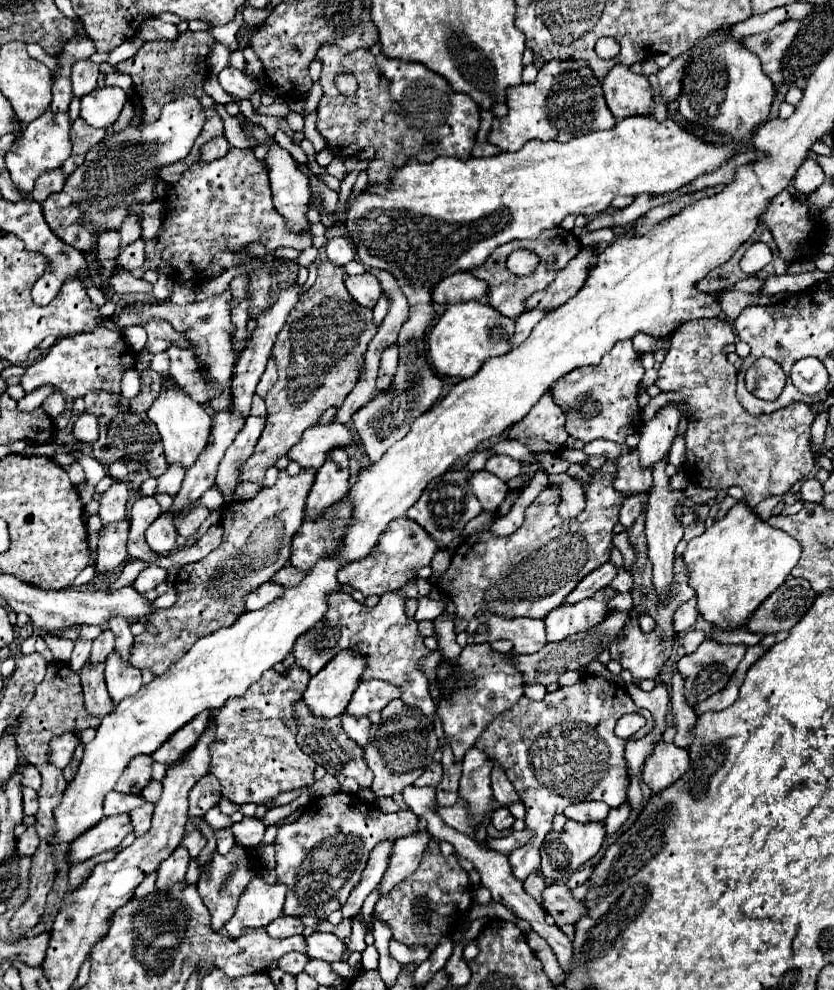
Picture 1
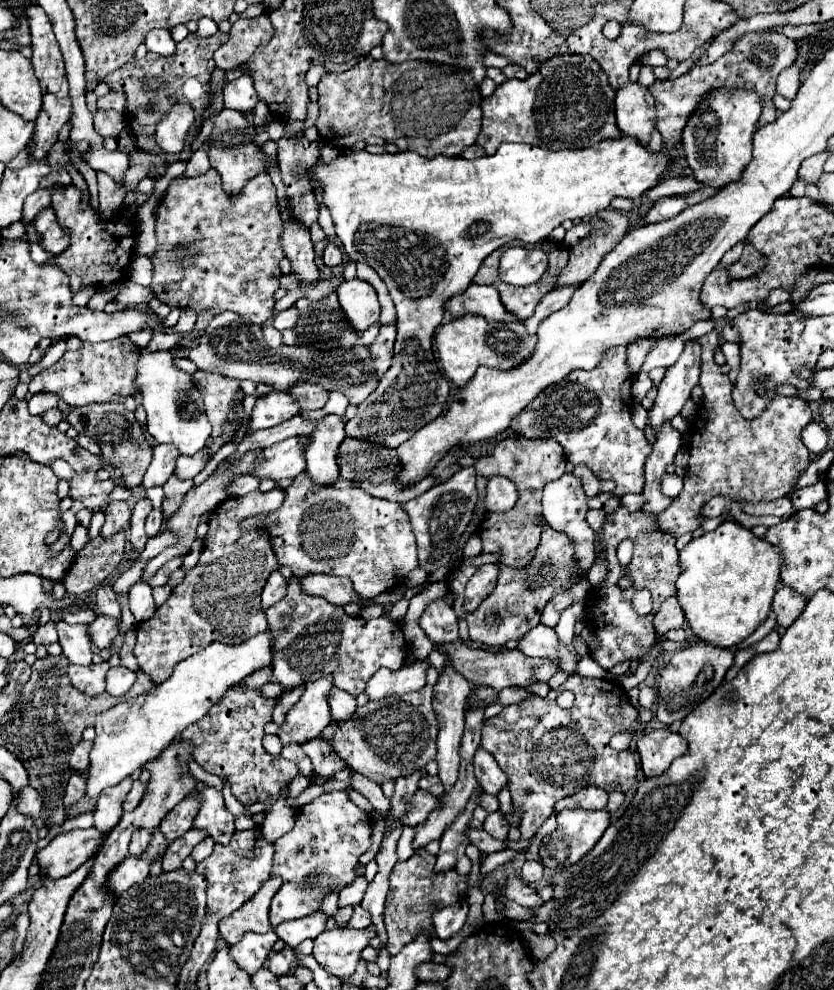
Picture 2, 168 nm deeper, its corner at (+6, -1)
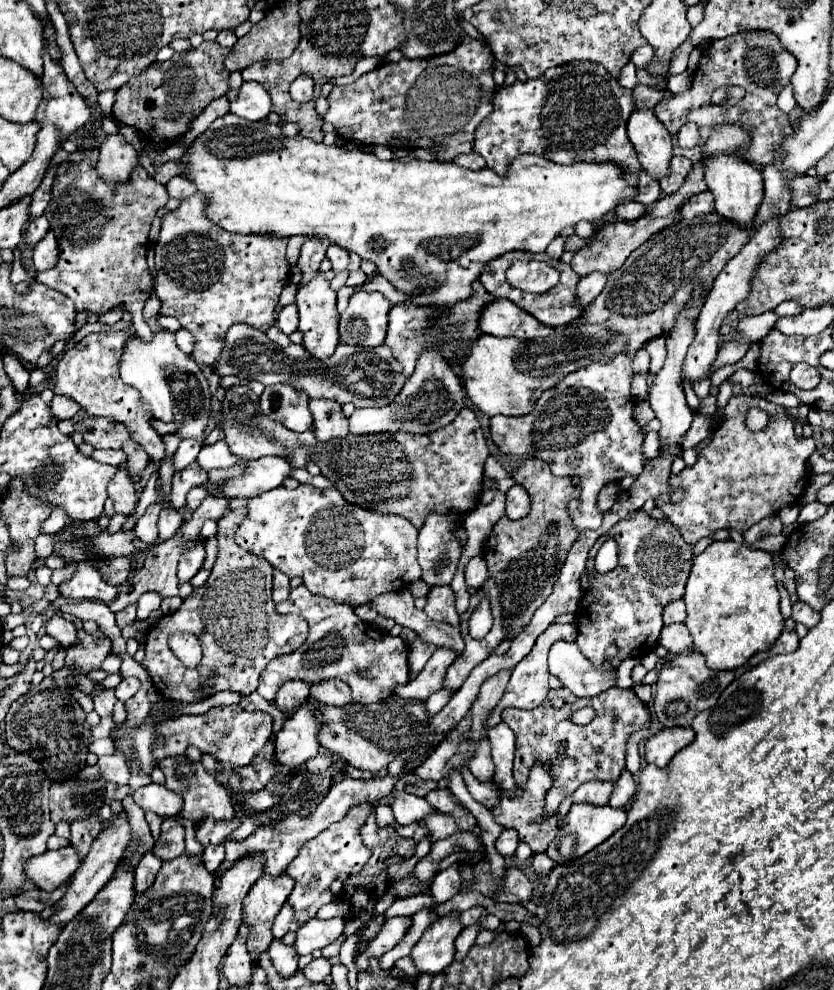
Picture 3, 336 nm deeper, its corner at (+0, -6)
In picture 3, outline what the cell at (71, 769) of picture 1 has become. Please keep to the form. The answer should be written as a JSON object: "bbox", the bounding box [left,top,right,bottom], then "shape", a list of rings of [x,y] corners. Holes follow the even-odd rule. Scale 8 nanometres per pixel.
{"bbox":[71,816,103,858],"shape":[[[89,816],[85,820],[77,820],[71,822],[71,844],[75,846],[75,850],[79,852],[79,858],[85,858],[95,836],[103,830],[103,824],[97,816]]]}

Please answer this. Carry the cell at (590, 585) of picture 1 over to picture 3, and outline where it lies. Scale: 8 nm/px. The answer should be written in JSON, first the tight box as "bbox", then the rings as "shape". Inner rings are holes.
{"bbox":[487,624,575,729],"shape":[[[551,624],[535,642],[533,650],[513,668],[513,674],[511,674],[511,680],[507,684],[507,690],[503,694],[503,700],[497,704],[493,710],[490,719],[487,721],[487,729],[496,726],[501,722],[500,715],[505,708],[515,707],[515,708],[537,708],[541,706],[545,700],[547,700],[547,692],[549,692],[549,684],[547,684],[547,678],[549,678],[549,670],[547,670],[547,652],[551,648],[551,644],[555,640],[575,640],[575,638],[565,638],[567,636],[567,630],[565,630],[565,624]]]}

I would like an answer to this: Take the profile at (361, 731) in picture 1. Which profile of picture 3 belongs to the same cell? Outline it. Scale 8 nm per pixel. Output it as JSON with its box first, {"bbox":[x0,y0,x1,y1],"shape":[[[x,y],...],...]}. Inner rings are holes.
{"bbox":[311,680,351,706],"shape":[[[327,680],[323,684],[311,684],[311,698],[323,704],[345,706],[351,702],[351,692],[341,680]]]}

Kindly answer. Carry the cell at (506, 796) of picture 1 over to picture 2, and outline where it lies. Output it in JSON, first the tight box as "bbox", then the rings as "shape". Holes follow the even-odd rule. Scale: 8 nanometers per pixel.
{"bbox":[473,749,507,795],"shape":[[[477,749],[477,755],[473,757],[473,769],[477,781],[481,783],[481,789],[489,795],[497,795],[507,785],[505,771],[501,771],[493,755],[483,749]]]}

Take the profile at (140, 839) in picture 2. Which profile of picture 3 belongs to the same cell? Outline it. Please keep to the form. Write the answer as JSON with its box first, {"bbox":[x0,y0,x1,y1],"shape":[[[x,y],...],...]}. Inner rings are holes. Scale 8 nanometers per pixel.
{"bbox":[135,852,163,894],"shape":[[[147,852],[141,858],[141,862],[135,868],[135,894],[143,894],[147,888],[151,888],[157,872],[161,868],[161,864],[163,862],[155,854],[151,854],[151,852]]]}

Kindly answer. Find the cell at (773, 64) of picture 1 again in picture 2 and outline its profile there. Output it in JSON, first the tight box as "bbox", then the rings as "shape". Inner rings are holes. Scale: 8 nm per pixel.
{"bbox":[649,31,797,145],"shape":[[[763,31],[763,33],[749,33],[741,37],[733,49],[717,59],[717,63],[693,67],[685,75],[673,81],[655,81],[649,91],[655,97],[655,109],[657,109],[657,129],[663,135],[665,145],[675,145],[681,139],[681,131],[687,123],[687,117],[695,111],[697,103],[703,99],[703,95],[717,87],[747,87],[755,89],[763,101],[763,113],[759,119],[759,127],[771,123],[777,119],[777,109],[773,105],[775,95],[775,79],[777,75],[791,67],[797,59],[797,45],[793,39],[777,33],[777,31]]]}

